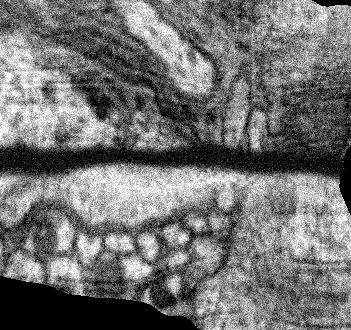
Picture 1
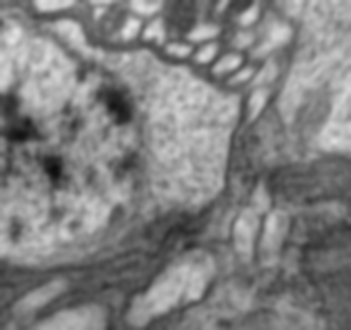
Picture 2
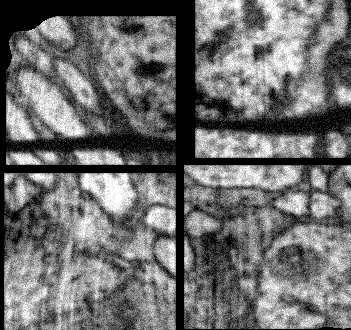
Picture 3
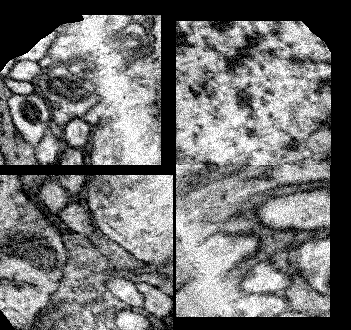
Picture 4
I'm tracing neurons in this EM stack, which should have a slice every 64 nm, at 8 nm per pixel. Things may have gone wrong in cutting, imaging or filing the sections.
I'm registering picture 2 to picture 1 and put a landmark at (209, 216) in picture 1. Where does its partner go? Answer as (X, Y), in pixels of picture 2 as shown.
(248, 85)

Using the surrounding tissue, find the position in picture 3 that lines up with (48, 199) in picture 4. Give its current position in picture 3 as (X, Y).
(328, 213)

